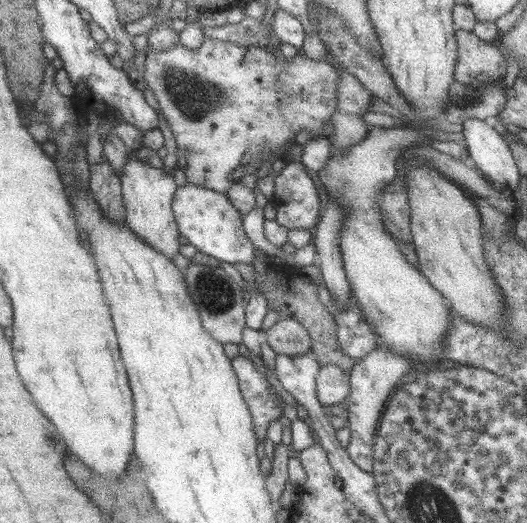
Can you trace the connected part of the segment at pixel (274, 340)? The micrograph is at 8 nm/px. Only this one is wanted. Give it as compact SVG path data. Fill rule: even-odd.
M278 319L265 331L265 337L276 354L304 355L311 349L307 331L296 320Z

